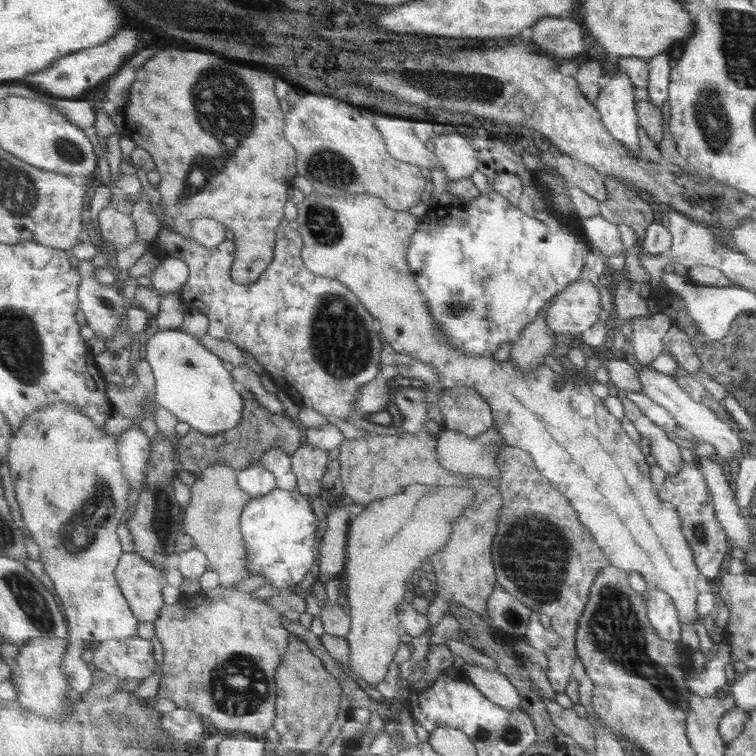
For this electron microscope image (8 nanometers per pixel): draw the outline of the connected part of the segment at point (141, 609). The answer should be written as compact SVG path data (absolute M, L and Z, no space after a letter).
M125 552L117 570L117 577L129 600L130 607L139 618L139 622L156 622L161 617L162 609L165 609L166 606L162 590L167 582L163 569L154 566L144 555Z

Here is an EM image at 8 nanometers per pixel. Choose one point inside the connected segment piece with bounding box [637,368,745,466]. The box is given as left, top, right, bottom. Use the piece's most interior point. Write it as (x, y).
(705, 424)

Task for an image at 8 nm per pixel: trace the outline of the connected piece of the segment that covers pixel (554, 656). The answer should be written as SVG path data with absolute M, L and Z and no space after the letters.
M507 445L498 455L498 466L502 470L500 487L506 498L506 510L502 512L502 526L500 526L494 547L493 557L497 566L497 578L508 592L530 606L530 610L550 617L550 629L564 639L560 645L546 652L547 678L556 693L564 693L571 676L579 671L574 655L577 653L577 626L589 602L590 586L593 586L598 571L610 565L611 562L598 546L593 534L578 518L578 514L570 508L566 496L562 496L562 493L558 492L558 489L554 488L554 485L550 484L550 481L537 470L530 452L520 447Z

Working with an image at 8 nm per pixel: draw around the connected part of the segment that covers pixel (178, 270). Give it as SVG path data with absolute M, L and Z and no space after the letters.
M181 258L163 259L162 264L152 274L154 288L163 296L167 293L181 293L190 280L191 268Z

